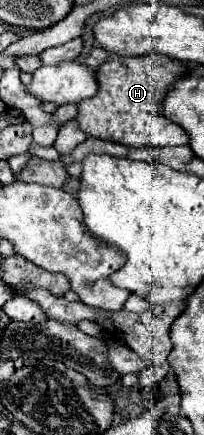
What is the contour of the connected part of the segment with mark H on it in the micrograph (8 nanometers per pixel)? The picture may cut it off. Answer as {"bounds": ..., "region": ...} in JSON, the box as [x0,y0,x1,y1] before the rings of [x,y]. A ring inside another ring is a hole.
{"bounds":[78,54,188,146],"region":[[[160,54],[122,58],[112,56],[96,70],[100,90],[96,96],[78,102],[78,124],[94,138],[124,146],[186,146],[188,134],[164,116],[164,96],[188,72],[188,64]]]}

